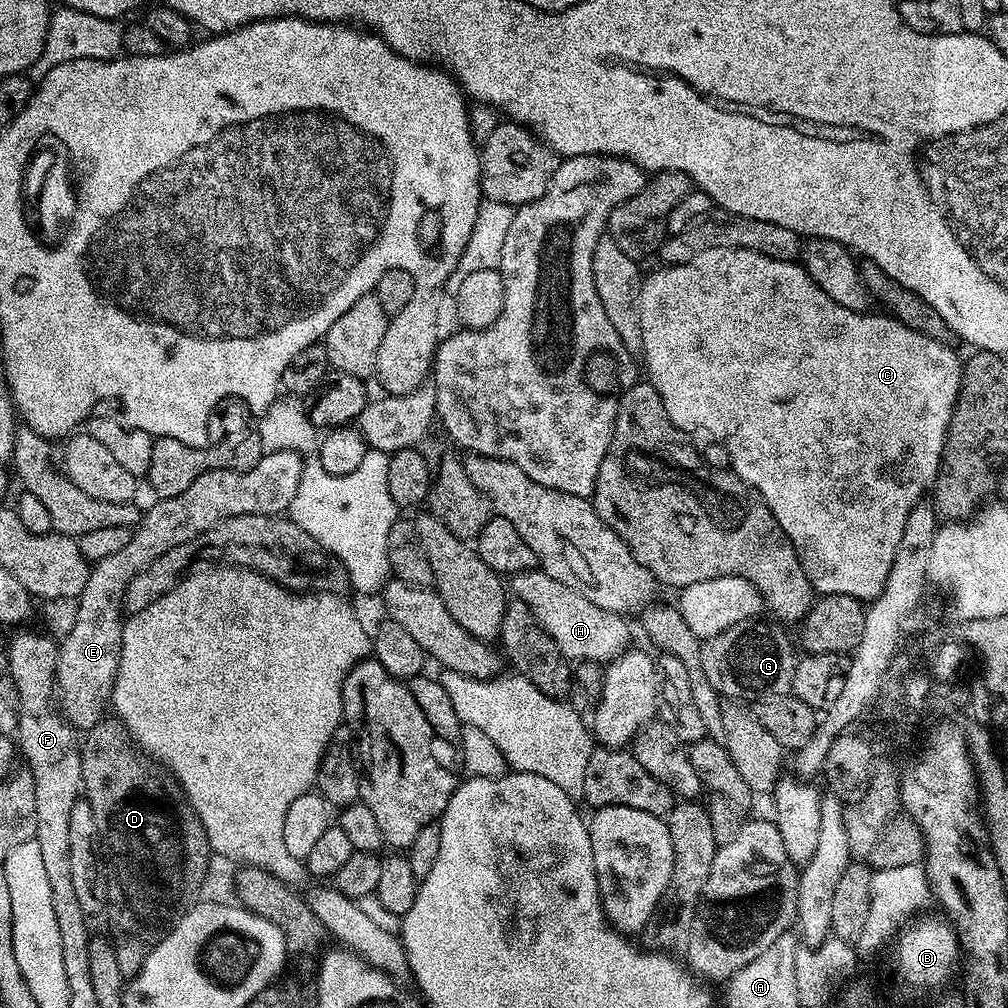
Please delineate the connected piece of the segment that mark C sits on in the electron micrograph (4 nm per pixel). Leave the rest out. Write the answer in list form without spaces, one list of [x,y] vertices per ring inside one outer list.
[[[711,248],[685,264],[660,266],[657,272],[649,276],[647,273],[640,286],[642,361],[648,367],[647,379],[654,390],[658,390],[662,406],[666,406],[666,414],[670,414],[670,422],[689,434],[695,434],[701,428],[724,443],[728,460],[732,463],[729,464],[731,471],[755,490],[766,506],[770,506],[778,526],[782,526],[786,538],[790,538],[798,554],[798,562],[802,562],[802,570],[806,570],[806,578],[810,578],[817,593],[826,596],[850,594],[861,602],[871,602],[882,594],[894,554],[898,554],[898,542],[902,542],[902,530],[906,530],[906,518],[910,518],[910,512],[935,485],[936,475],[942,467],[952,411],[956,409],[960,393],[962,371],[962,360],[945,341],[923,336],[887,314],[872,315],[838,306],[838,302],[829,298],[799,263],[775,260],[766,254],[741,248]]]

